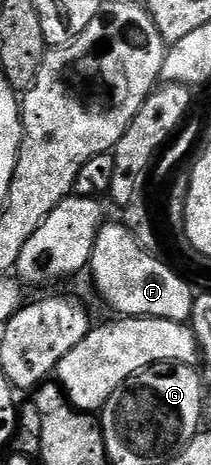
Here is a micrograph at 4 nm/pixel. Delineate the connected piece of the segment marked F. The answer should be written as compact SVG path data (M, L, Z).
M106 223L96 235L88 273L94 276L99 295L115 309L115 314L189 322L195 290L190 290L189 283L158 257L146 250L123 224Z

